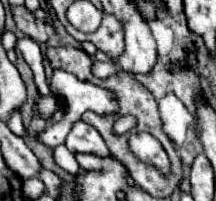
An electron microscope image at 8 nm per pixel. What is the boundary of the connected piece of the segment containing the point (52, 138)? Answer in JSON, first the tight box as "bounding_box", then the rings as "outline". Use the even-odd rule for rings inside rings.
{"bounding_box":[38,70,116,147],"outline":[[[54,70],[49,86],[54,95],[65,98],[67,105],[62,121],[58,121],[58,129],[46,129],[44,133],[38,135],[38,139],[44,145],[50,145],[50,147],[62,145],[72,125],[88,109],[106,113],[106,115],[112,111],[116,113],[116,99],[112,97],[112,91],[106,91],[92,83],[80,83],[74,75],[68,75],[66,71]],[[102,99],[106,101],[104,107],[102,107]]]}

